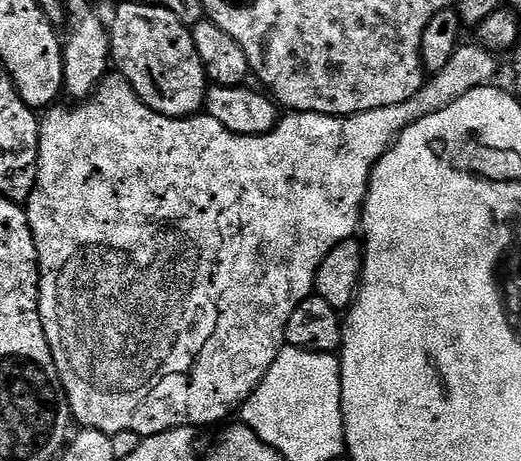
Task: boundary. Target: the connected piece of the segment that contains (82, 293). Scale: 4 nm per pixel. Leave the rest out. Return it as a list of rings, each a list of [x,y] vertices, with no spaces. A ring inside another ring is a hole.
[[[470,41],[467,47],[465,45],[455,47],[452,57],[448,57],[448,65],[444,65],[444,69],[433,72],[423,82],[421,89],[416,93],[412,93],[412,97],[408,97],[408,101],[404,101],[400,105],[388,105],[384,109],[372,109],[371,111],[356,113],[355,115],[321,115],[320,113],[295,111],[283,114],[279,118],[278,124],[263,135],[237,135],[228,129],[224,129],[224,125],[220,125],[220,121],[216,121],[211,115],[205,113],[192,115],[185,119],[173,119],[167,115],[156,113],[148,105],[144,105],[144,101],[138,96],[136,89],[132,89],[130,82],[121,73],[107,74],[106,78],[98,84],[97,89],[90,96],[70,105],[74,107],[55,105],[49,108],[41,116],[38,124],[38,132],[40,133],[40,141],[38,142],[38,176],[34,182],[33,189],[30,191],[30,197],[24,204],[24,210],[30,222],[36,253],[38,254],[38,308],[42,318],[42,328],[46,334],[48,345],[52,349],[52,357],[56,361],[56,369],[58,370],[62,387],[66,391],[66,400],[70,406],[73,422],[79,428],[88,431],[99,431],[109,436],[127,431],[128,433],[136,433],[145,437],[171,431],[177,427],[188,426],[201,429],[201,427],[208,426],[209,423],[218,423],[221,419],[228,418],[233,411],[235,414],[241,408],[243,401],[254,392],[256,385],[260,385],[264,373],[268,373],[272,361],[276,361],[276,357],[281,353],[286,342],[286,326],[288,325],[288,320],[292,317],[293,311],[296,309],[296,305],[300,305],[300,301],[304,301],[309,295],[315,294],[314,278],[320,269],[320,261],[324,261],[324,257],[328,257],[328,253],[332,249],[336,249],[336,245],[340,245],[340,241],[355,238],[362,221],[362,204],[366,202],[366,191],[370,187],[370,174],[374,172],[374,166],[378,164],[380,157],[394,144],[398,134],[408,125],[412,125],[432,113],[440,113],[440,109],[448,109],[454,101],[460,100],[460,97],[464,97],[466,93],[471,93],[477,87],[491,86],[496,80],[494,78],[498,75],[498,62],[500,62],[499,56],[493,55],[488,49],[478,46],[477,42]],[[254,275],[258,277],[258,281],[256,281],[258,289],[250,289],[252,287],[250,283],[254,283],[250,279],[254,279]]]

